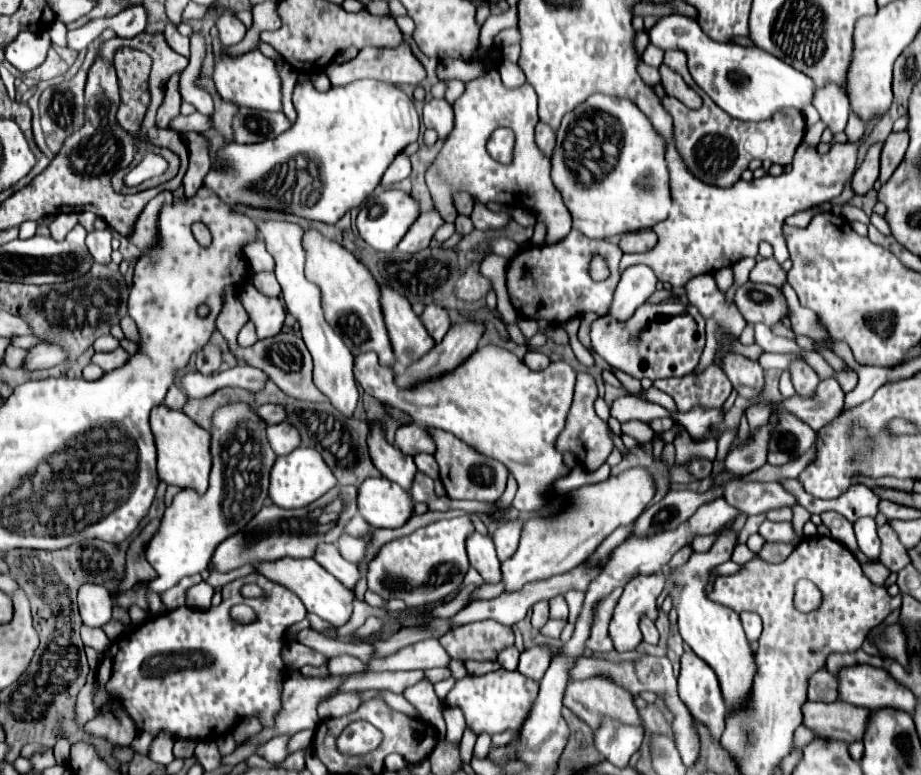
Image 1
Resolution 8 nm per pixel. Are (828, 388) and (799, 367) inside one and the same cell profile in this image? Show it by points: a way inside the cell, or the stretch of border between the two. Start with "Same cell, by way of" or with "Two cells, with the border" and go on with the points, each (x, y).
Two cells, with the border (796, 394), (804, 398), (813, 397), (814, 392), (816, 392), (817, 387), (819, 386), (819, 383), (822, 381)

